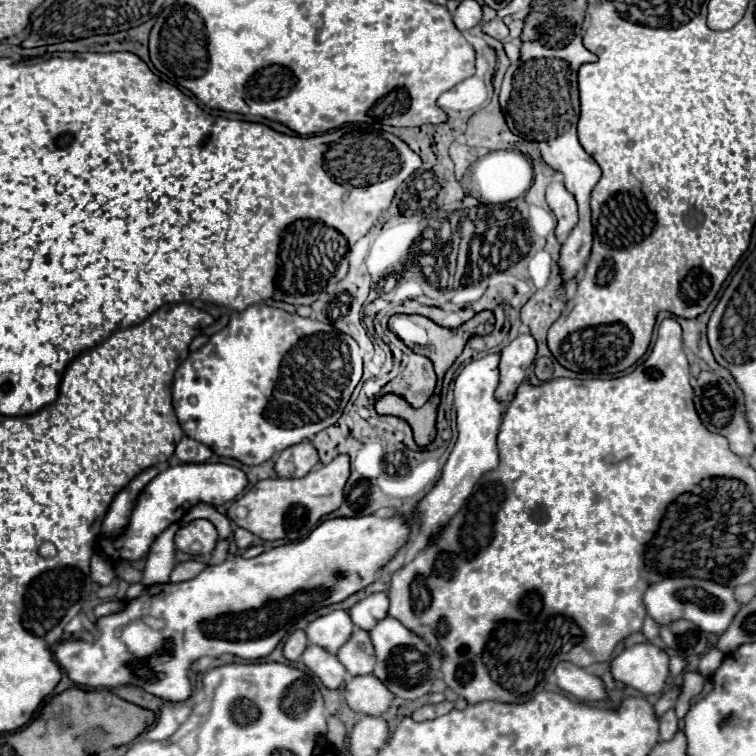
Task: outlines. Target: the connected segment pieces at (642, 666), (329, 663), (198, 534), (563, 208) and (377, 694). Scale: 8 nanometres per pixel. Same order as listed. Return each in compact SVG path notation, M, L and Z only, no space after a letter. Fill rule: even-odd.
M650 642L636 644L612 660L612 676L642 694L660 694L670 676L668 660L662 648Z
M308 646L302 654L302 662L322 680L326 688L340 688L346 678L346 668L342 668L338 658L320 646Z
M194 520L176 532L176 548L192 556L210 556L216 542L216 528L208 520Z
M552 182L546 190L546 202L558 218L556 236L562 242L578 222L576 200L574 196L570 196L570 192L566 192L566 186L562 182Z
M354 676L344 690L348 706L358 714L382 716L394 698L394 694L376 676Z

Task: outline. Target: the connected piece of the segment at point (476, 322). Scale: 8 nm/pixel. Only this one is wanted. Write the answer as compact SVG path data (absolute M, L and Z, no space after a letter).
M478 312L472 320L468 320L466 324L462 324L460 328L456 330L450 330L450 328L442 328L438 324L434 324L430 318L426 316L406 316L406 314L396 314L390 318L388 322L388 328L414 352L422 354L422 356L428 356L434 364L434 370L436 372L446 372L454 360L462 354L466 342L472 338L472 336L484 336L484 334L490 334L492 328L494 328L494 314L492 312Z

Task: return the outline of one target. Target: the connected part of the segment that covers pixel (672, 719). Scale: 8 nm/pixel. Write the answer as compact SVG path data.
M664 712L660 716L660 740L670 740L678 732L678 718L676 712Z

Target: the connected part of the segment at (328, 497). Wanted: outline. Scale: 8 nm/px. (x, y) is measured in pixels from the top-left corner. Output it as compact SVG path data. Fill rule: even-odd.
M342 454L334 458L330 464L322 464L310 474L296 480L290 478L260 480L242 498L232 502L226 516L236 526L250 530L262 540L296 542L306 538L320 524L320 518L340 508L344 500L344 486L348 476L350 476L350 456Z

